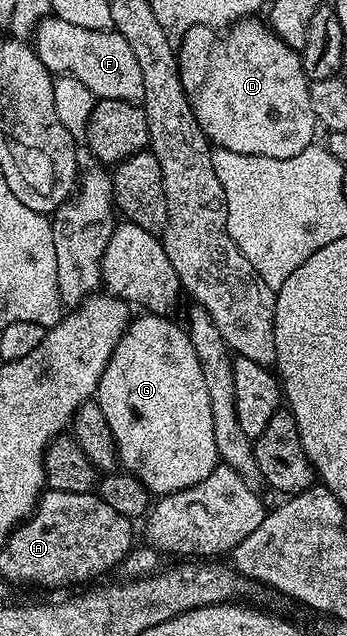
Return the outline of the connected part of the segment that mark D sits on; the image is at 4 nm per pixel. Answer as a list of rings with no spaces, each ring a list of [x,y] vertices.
[[[247,18],[239,20],[236,24],[231,24],[221,34],[214,30],[191,30],[181,37],[178,53],[178,69],[180,70],[180,82],[184,86],[184,94],[190,103],[192,114],[200,126],[200,130],[206,135],[214,148],[223,148],[236,154],[248,154],[249,156],[263,156],[264,158],[292,158],[300,154],[300,150],[310,147],[315,143],[314,128],[316,121],[312,110],[312,98],[310,97],[311,81],[306,78],[306,71],[302,68],[301,55],[295,49],[289,48],[279,36],[274,33],[274,29],[269,23],[258,21],[258,18]]]

